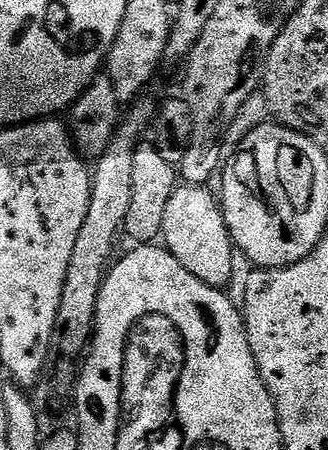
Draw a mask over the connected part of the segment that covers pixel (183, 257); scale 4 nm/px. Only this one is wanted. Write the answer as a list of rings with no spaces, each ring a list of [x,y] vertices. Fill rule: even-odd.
[[[178,185],[171,200],[167,200],[167,212],[163,216],[161,233],[164,249],[170,250],[175,260],[179,260],[179,264],[183,264],[187,272],[191,272],[191,276],[199,276],[203,284],[218,288],[228,287],[228,282],[233,278],[235,247],[218,195],[214,191],[212,194],[205,186]]]

